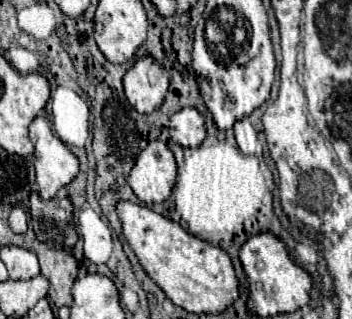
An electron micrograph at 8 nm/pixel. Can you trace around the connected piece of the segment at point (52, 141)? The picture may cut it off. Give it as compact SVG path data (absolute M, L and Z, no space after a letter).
M45 115L35 117L29 127L29 137L35 145L35 185L43 199L53 199L57 191L69 185L79 173L79 161L69 147L53 133Z

